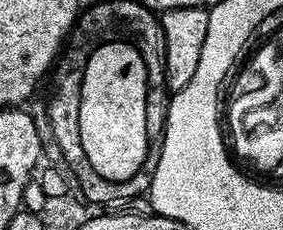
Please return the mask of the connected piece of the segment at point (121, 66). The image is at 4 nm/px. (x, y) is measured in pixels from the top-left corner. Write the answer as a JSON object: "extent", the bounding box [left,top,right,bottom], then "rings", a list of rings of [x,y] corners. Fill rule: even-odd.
{"extent":[80,39,152,180],"rings":[[[125,39],[110,40],[102,44],[82,68],[82,93],[80,94],[80,142],[84,142],[84,154],[88,154],[88,162],[92,162],[92,170],[96,170],[98,180],[127,180],[140,170],[146,157],[148,144],[152,137],[145,133],[144,110],[146,81],[146,60],[134,49],[133,43]]]}

